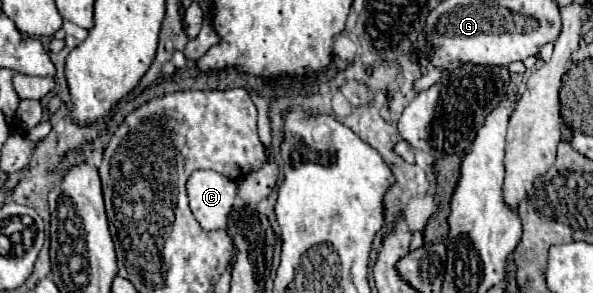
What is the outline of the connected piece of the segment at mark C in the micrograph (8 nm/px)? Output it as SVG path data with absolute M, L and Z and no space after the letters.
M198 170L190 176L186 188L198 224L206 232L226 230L228 214L236 198L236 182L212 170Z

